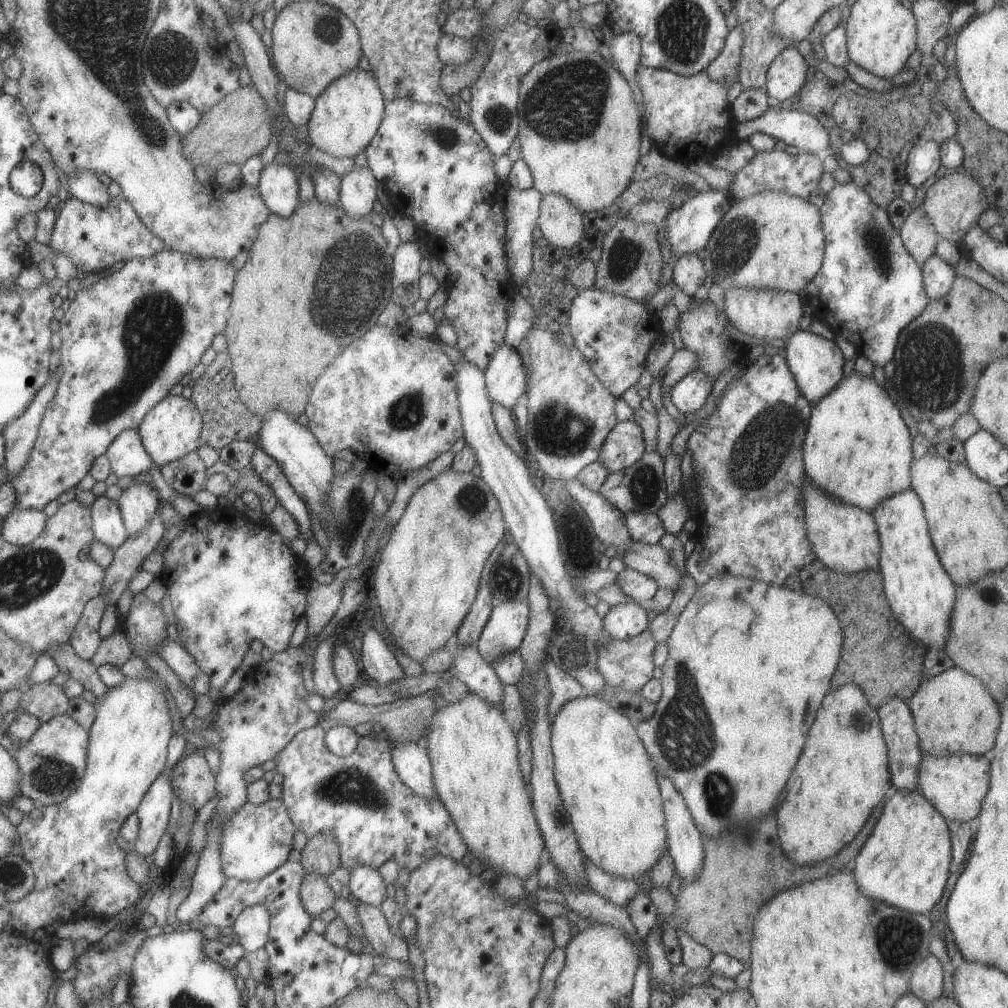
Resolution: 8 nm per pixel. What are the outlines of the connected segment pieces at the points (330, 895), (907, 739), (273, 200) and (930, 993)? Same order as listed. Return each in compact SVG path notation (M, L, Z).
M305 874L298 892L301 904L307 914L314 919L321 911L332 908L337 894L327 885L326 877Z
M891 697L876 710L876 713L878 714L880 729L886 744L890 784L893 785L896 790L919 792L918 768L922 752L918 745L914 720L909 707L903 700L897 697Z
M271 161L262 167L258 178L257 189L270 214L287 218L295 210L299 202L297 181L298 178L294 170L287 165L277 165L274 161Z
M929 953L913 971L909 981L909 992L927 1004L943 994L942 976L941 963Z

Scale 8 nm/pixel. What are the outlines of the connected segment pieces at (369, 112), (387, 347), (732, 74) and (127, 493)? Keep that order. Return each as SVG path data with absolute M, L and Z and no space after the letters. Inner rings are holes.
M359 67L336 78L314 98L306 124L308 142L331 158L354 158L364 152L384 115L384 98L372 73Z
M400 323L398 328L394 330L377 324L377 326L373 326L369 332L365 332L359 340L351 342L349 346L345 346L345 350L341 352L341 356L337 356L337 358L327 366L327 370L316 378L304 408L303 419L307 420L307 428L323 449L323 452L326 452L327 456L333 458L333 455L339 452L339 450L349 448L349 450L356 455L356 458L364 460L369 468L374 468L377 472L381 471L390 476L393 480L398 481L400 478L403 478L409 470L421 468L424 464L437 458L441 453L449 451L455 440L462 436L462 422L460 410L458 409L454 370L454 364L433 337L419 338L413 336L403 323Z
M737 24L728 30L719 56L705 68L707 76L727 90L731 84L738 82L739 61L743 37L740 26Z
M144 481L130 484L116 500L126 530L126 540L138 537L157 512L157 492Z

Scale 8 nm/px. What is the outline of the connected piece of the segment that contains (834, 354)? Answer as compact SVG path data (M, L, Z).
M813 329L811 332L795 331L786 341L786 345L780 353L786 360L787 366L793 375L799 392L808 400L809 404L813 405L821 398L826 397L827 393L831 393L836 388L836 384L844 377L841 368L843 368L843 356L839 351L839 346L836 346L833 338L828 336L821 330Z

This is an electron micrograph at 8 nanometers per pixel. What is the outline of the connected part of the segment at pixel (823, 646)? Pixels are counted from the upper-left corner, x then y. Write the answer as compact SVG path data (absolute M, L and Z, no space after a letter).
M731 575L718 576L700 585L696 593L688 600L683 612L680 612L671 634L666 640L668 655L661 666L662 675L660 677L662 695L654 704L653 714L647 720L636 723L635 730L655 768L654 772L671 781L686 804L694 824L703 835L717 838L719 834L727 832L731 826L742 821L753 820L753 818L763 818L763 816L767 816L769 810L775 808L775 802L779 800L779 794L785 788L787 776L791 774L791 768L795 766L795 760L799 758L799 752L803 750L809 726L815 718L815 712L817 712L823 696L831 691L829 690L829 678L835 672L842 653L843 635L839 624L832 608L829 608L829 605L819 597L802 591L795 592L783 585L775 586L763 581Z

